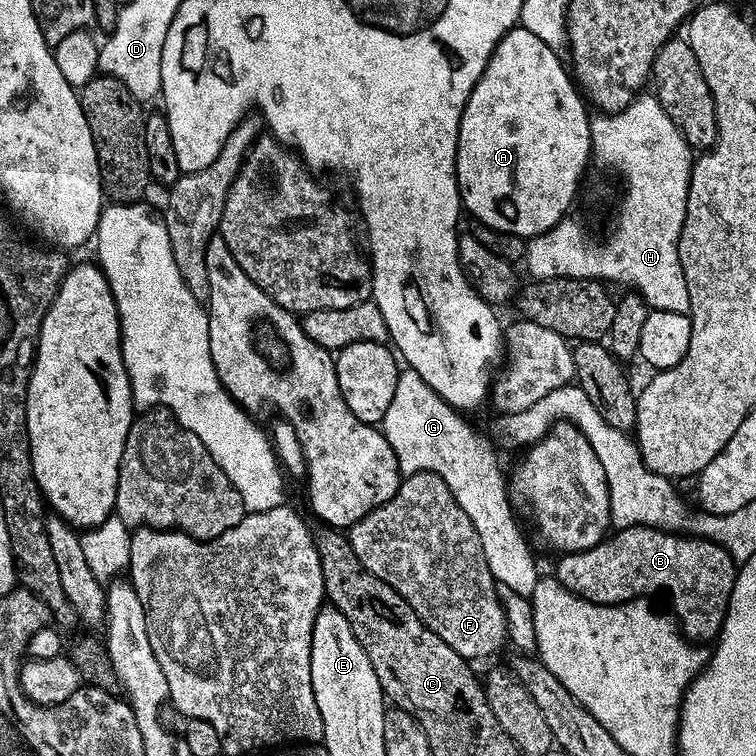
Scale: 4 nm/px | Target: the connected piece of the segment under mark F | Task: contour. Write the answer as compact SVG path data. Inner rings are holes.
M419 472L413 476L404 476L400 481L400 489L382 506L370 510L366 518L359 520L346 532L354 554L358 554L358 562L370 570L386 586L390 586L412 607L412 611L422 618L422 622L446 646L458 650L465 660L476 662L479 656L488 656L505 646L508 640L507 616L503 604L496 593L497 580L492 577L486 556L482 552L481 539L470 522L469 515L454 502L454 494L438 474Z

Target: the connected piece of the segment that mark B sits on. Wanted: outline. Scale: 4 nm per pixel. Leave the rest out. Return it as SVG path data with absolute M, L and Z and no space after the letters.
M634 526L613 531L607 538L599 540L592 548L581 552L566 552L559 557L554 575L558 583L566 590L595 604L627 604L629 600L661 596L670 609L671 615L678 621L678 627L685 637L692 642L715 641L720 635L720 627L730 606L730 594L738 565L730 558L722 546L709 540L702 540L687 534L663 532L661 528Z

